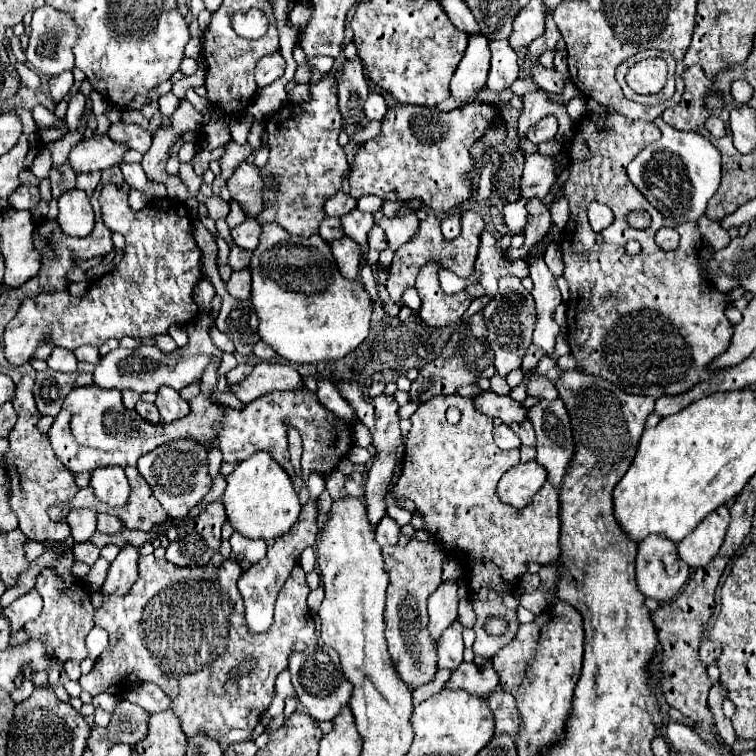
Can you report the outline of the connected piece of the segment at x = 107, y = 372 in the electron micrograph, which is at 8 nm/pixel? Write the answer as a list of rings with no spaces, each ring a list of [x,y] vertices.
[[[200,314],[194,322],[188,324],[188,344],[182,348],[176,348],[174,352],[166,354],[152,346],[138,346],[138,348],[116,348],[102,356],[94,370],[94,382],[100,388],[116,388],[116,390],[136,390],[136,392],[158,392],[160,386],[170,386],[176,392],[180,392],[184,386],[194,384],[204,374],[210,360],[222,358],[222,352],[212,344],[208,332],[212,328],[210,316]]]

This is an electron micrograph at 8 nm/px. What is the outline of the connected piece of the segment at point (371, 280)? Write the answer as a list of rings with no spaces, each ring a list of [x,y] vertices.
[[[367,263],[361,269],[361,278],[366,292],[371,296],[374,303],[380,305],[379,295],[377,291],[377,284],[375,281],[375,275],[373,273],[373,268]]]

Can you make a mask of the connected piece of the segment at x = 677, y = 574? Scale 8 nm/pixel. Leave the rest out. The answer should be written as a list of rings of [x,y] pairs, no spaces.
[[[648,536],[638,544],[636,556],[636,582],[640,592],[646,598],[654,598],[658,602],[668,602],[676,596],[676,592],[684,586],[690,576],[690,568],[678,558],[676,544],[664,536]]]

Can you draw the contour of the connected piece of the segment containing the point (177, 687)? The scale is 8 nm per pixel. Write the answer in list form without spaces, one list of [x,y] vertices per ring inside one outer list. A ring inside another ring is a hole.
[[[142,556],[140,562],[140,576],[136,584],[130,588],[128,594],[116,596],[116,594],[104,594],[104,604],[96,610],[94,622],[96,626],[104,628],[110,634],[108,648],[98,656],[94,668],[80,678],[82,690],[90,692],[92,696],[100,692],[110,694],[124,694],[126,686],[136,682],[154,682],[158,684],[172,700],[170,710],[180,720],[180,728],[186,736],[204,734],[220,744],[220,748],[226,752],[230,744],[246,742],[258,724],[262,712],[268,708],[272,694],[274,694],[274,680],[276,676],[286,670],[286,656],[290,656],[294,642],[302,640],[306,644],[316,644],[314,634],[314,620],[310,610],[306,606],[306,596],[310,592],[306,584],[306,574],[300,566],[294,566],[292,574],[284,582],[280,590],[274,611],[274,624],[268,632],[252,636],[246,630],[246,622],[242,618],[244,604],[242,596],[236,588],[236,580],[240,578],[240,564],[234,560],[224,560],[222,566],[206,564],[206,566],[194,566],[194,568],[180,568],[170,564],[166,558],[154,558]],[[254,656],[258,660],[258,666],[254,672],[262,672],[262,676],[246,676],[238,682],[226,682],[226,674],[242,662],[242,658]]]

